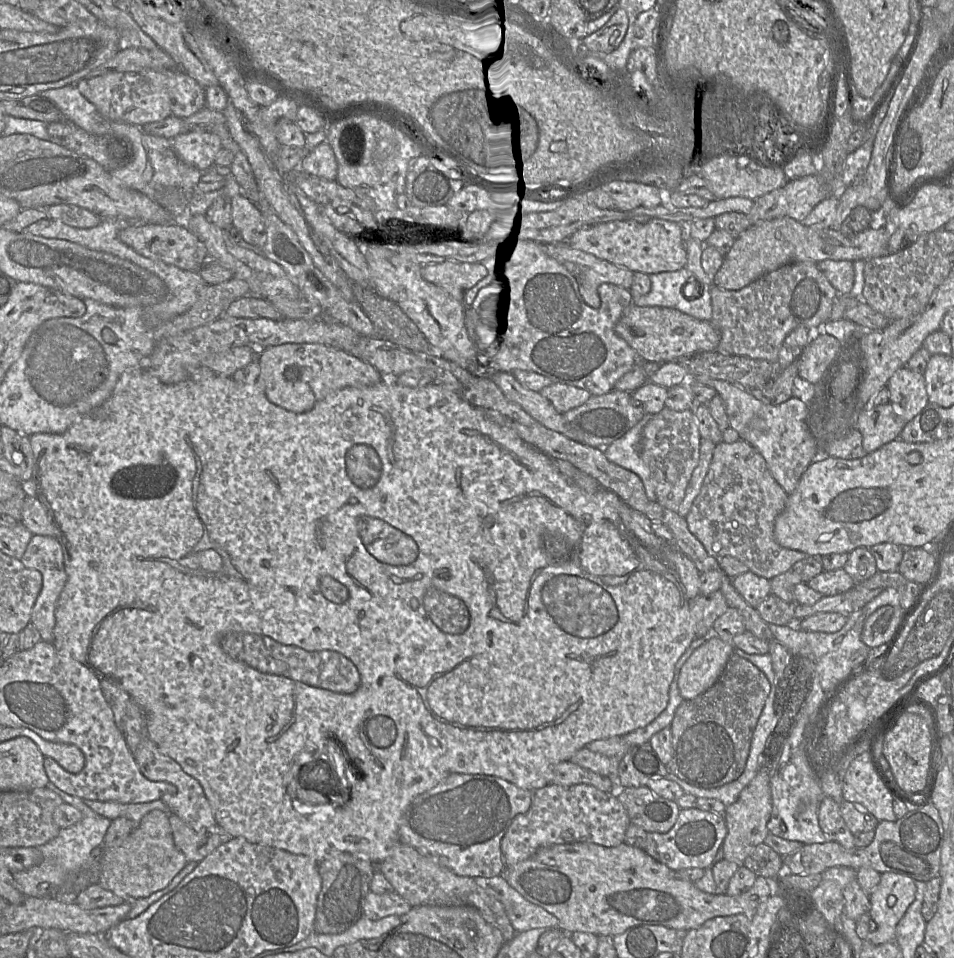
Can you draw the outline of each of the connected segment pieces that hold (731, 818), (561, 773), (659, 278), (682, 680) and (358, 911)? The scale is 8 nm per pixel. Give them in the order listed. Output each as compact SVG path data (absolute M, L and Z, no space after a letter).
M760 768L756 776L741 791L738 799L726 807L727 835L722 844L724 859L743 865L744 860L753 849L764 843L766 836L769 834L767 823L772 813L770 778L771 772Z
M563 761L555 766L550 784L562 786L587 784L594 786L603 792L610 793L615 790L614 784L608 776L595 773L572 761Z
M686 267L674 272L651 274L649 277L651 280L649 293L632 294L633 304L673 308L698 320L711 320L711 286L702 286L700 296L694 298L689 287L692 273Z
M711 634L681 668L678 688L682 698L693 699L713 686L734 650L732 643Z
M340 852L328 855L318 863L322 879L317 899L314 933L339 934L364 916L364 904L377 866L365 857Z

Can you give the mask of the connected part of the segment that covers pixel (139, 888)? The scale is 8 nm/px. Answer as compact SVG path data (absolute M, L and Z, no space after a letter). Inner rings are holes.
M151 810L120 845L103 848L98 884L126 901L166 888L188 863L174 843L169 815L166 811Z

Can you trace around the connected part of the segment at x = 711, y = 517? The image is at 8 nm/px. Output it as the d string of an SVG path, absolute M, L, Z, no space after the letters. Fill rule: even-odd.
M741 439L734 443L721 441L716 444L701 491L685 519L708 555L734 557L754 574L771 580L808 557L780 546L774 538L775 519L784 510L787 498L756 448Z

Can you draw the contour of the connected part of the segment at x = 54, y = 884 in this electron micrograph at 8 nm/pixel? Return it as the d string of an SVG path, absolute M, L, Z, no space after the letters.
M49 781L46 787L60 796L66 804L78 809L82 813L82 819L69 828L61 829L54 839L37 847L43 857L43 860L38 865L28 870L13 872L12 876L18 889L25 896L56 898L57 890L61 888L62 884L81 870L83 864L88 861L94 848L104 843L104 838L110 827L111 820L95 813L81 798L67 794L51 783L51 781Z

